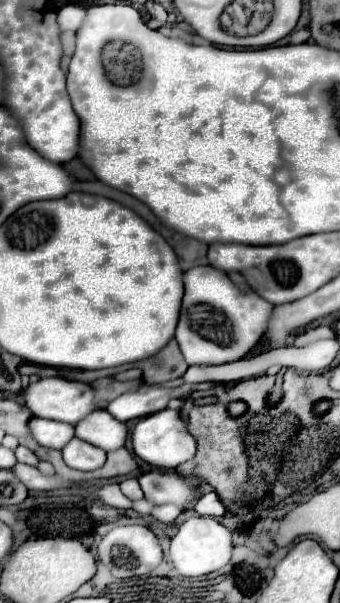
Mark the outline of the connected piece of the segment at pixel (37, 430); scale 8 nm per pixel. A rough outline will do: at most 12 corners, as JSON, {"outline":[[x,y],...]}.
{"outline":[[30,418],[32,438],[46,448],[62,450],[74,438],[74,426]]}

